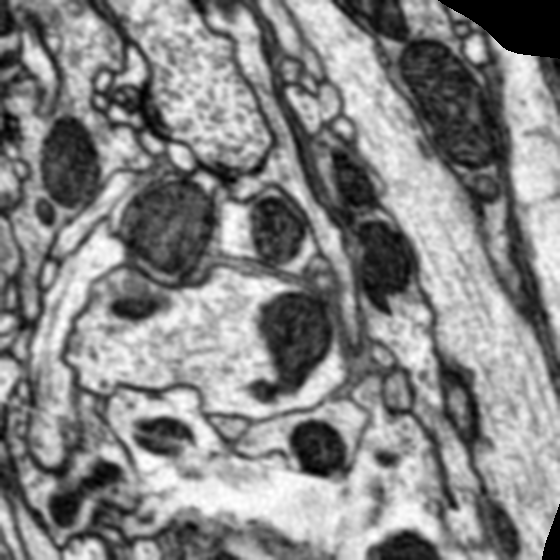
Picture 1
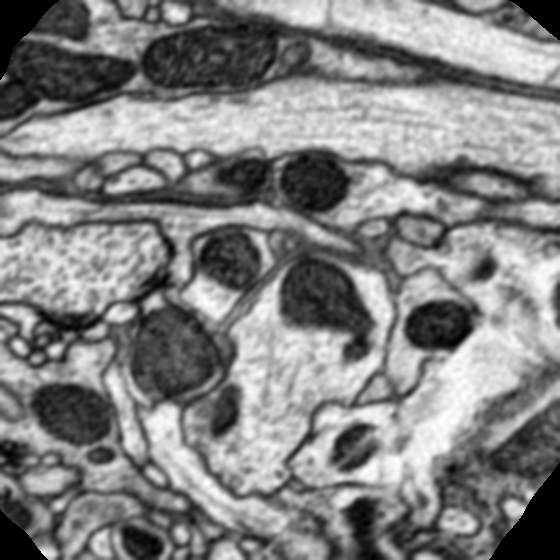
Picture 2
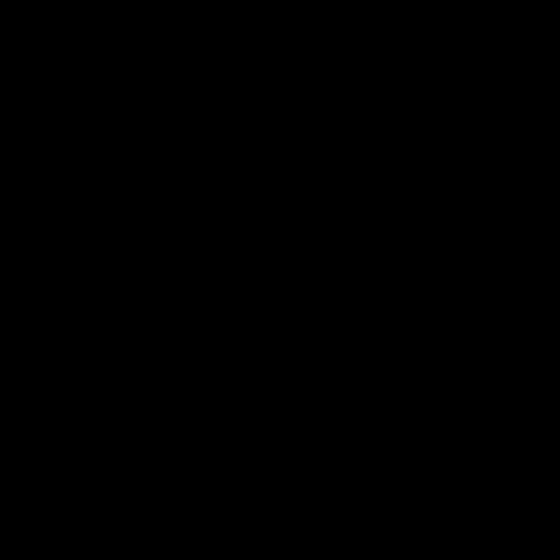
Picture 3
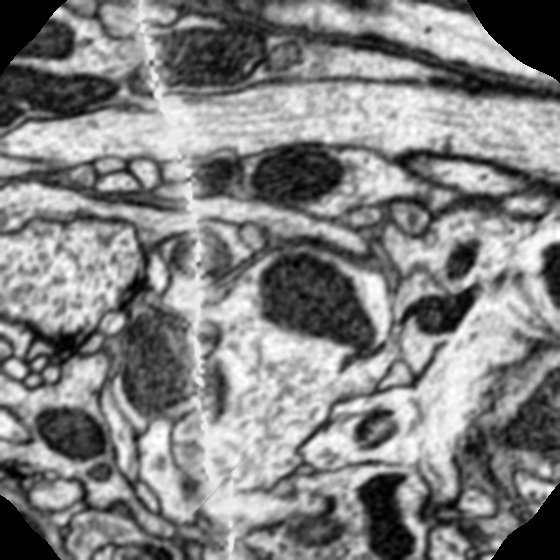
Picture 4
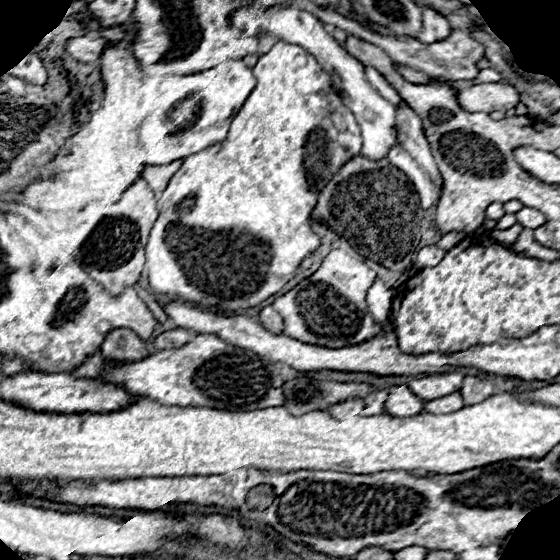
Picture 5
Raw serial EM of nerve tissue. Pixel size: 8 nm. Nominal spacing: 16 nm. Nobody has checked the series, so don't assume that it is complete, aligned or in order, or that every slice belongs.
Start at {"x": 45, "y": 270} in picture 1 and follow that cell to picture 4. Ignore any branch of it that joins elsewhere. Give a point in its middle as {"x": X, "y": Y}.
{"x": 151, "y": 502}

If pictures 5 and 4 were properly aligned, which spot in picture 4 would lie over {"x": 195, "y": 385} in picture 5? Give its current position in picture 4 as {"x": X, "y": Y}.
{"x": 338, "y": 165}

